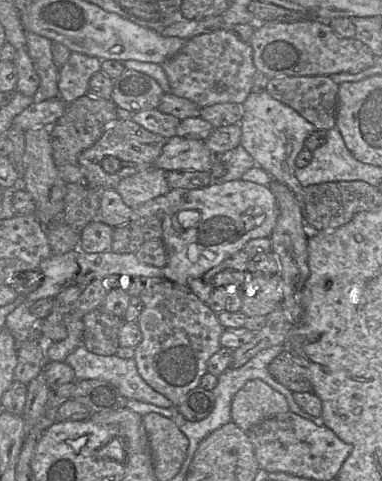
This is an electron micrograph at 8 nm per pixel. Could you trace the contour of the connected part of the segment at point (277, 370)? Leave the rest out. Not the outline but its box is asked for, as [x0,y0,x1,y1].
[268,351,312,393]

